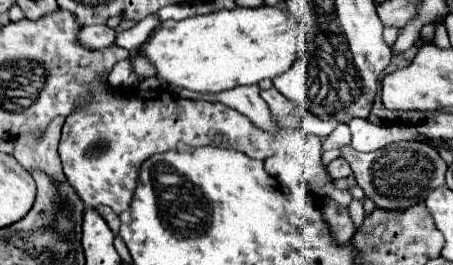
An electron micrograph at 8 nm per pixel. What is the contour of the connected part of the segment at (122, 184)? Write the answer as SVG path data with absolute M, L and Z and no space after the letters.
M108 78L102 82L104 88L88 92L84 104L76 102L76 110L64 122L58 146L64 174L88 208L104 204L116 214L124 212L134 196L134 186L138 186L142 164L156 152L174 150L178 142L230 148L256 160L274 156L274 136L258 130L244 114L222 102L184 100L168 90L128 94L114 90Z

